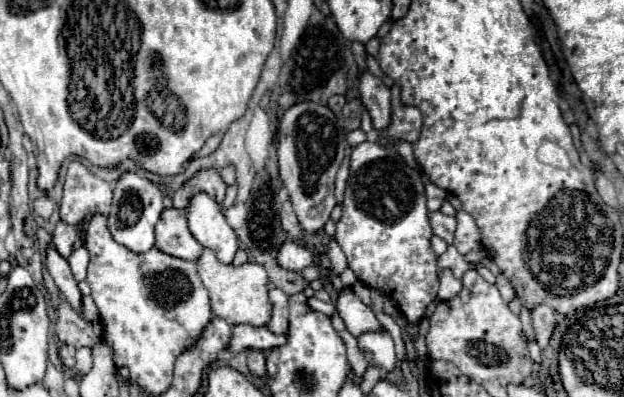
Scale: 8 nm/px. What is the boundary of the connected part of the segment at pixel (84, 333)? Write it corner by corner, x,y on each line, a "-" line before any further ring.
65,299
57,305
57,321
55,321
55,333
61,343
73,345
73,347
93,347
99,337
93,331
93,323
83,319
71,305
67,305

